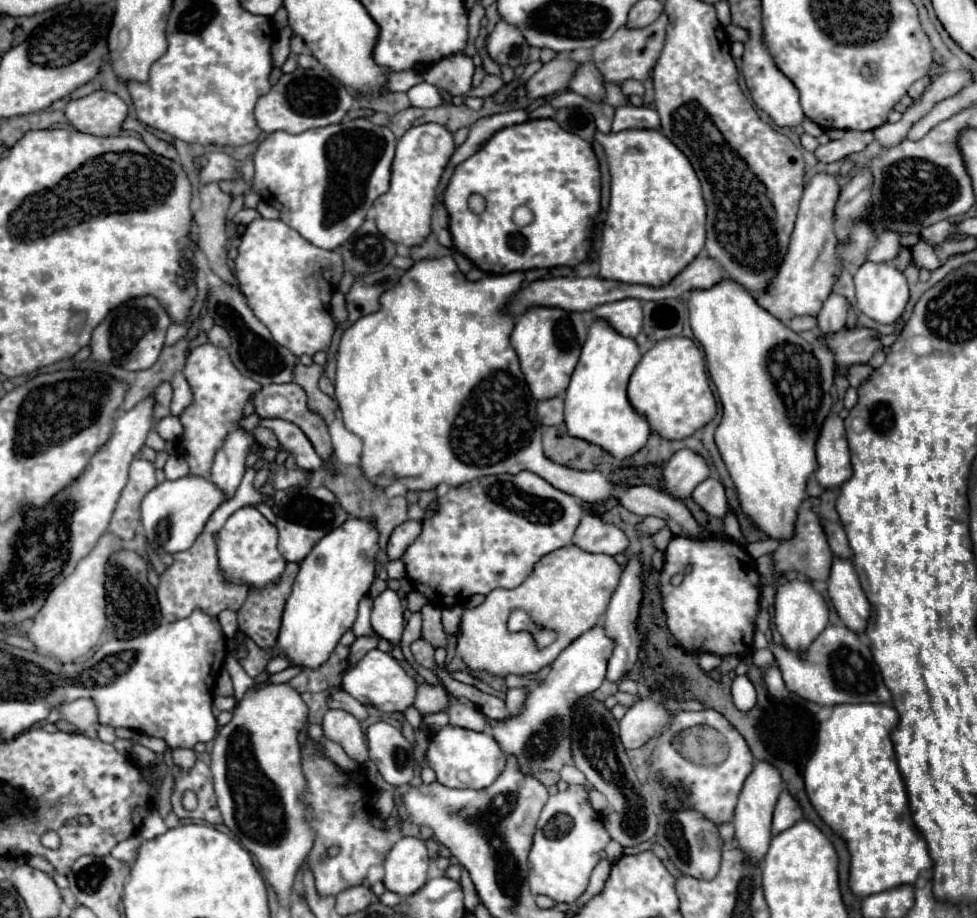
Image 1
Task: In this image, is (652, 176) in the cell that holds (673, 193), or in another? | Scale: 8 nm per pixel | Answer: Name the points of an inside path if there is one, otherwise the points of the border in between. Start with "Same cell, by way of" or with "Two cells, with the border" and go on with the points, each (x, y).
Same cell, by way of (663, 188)

